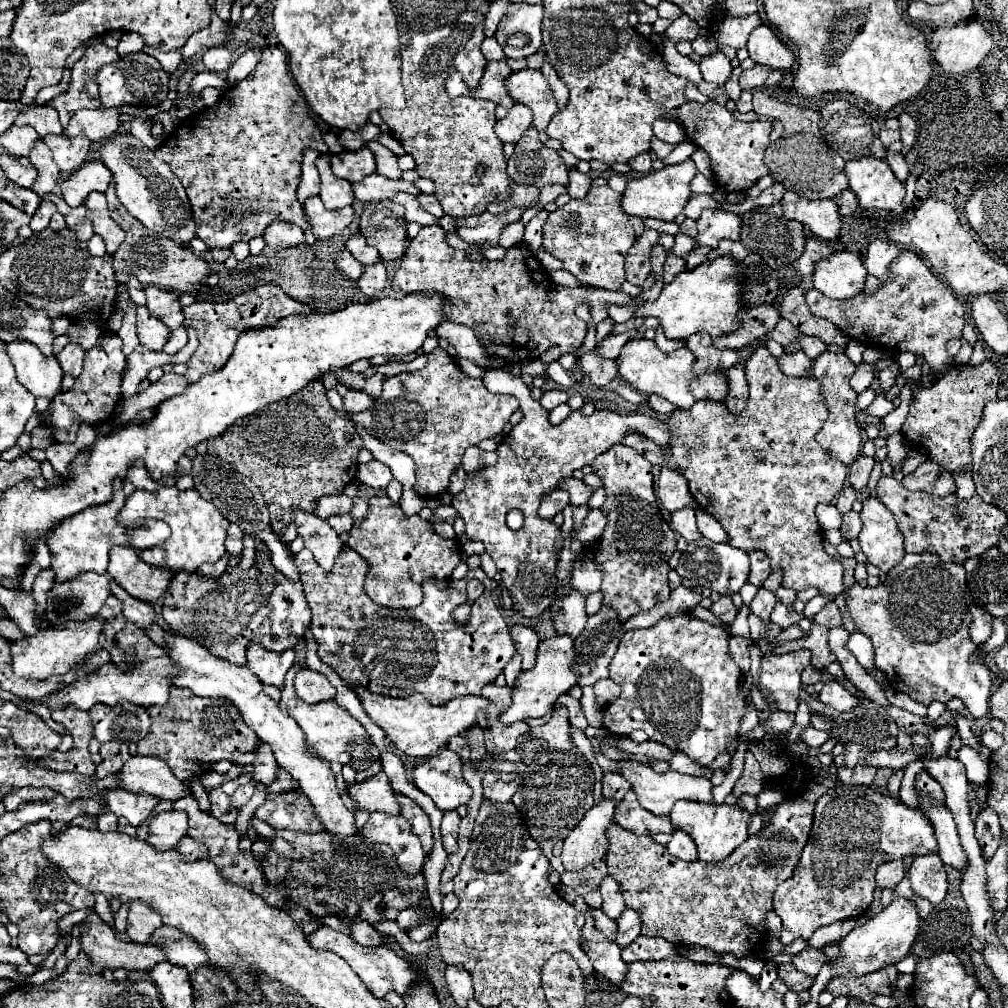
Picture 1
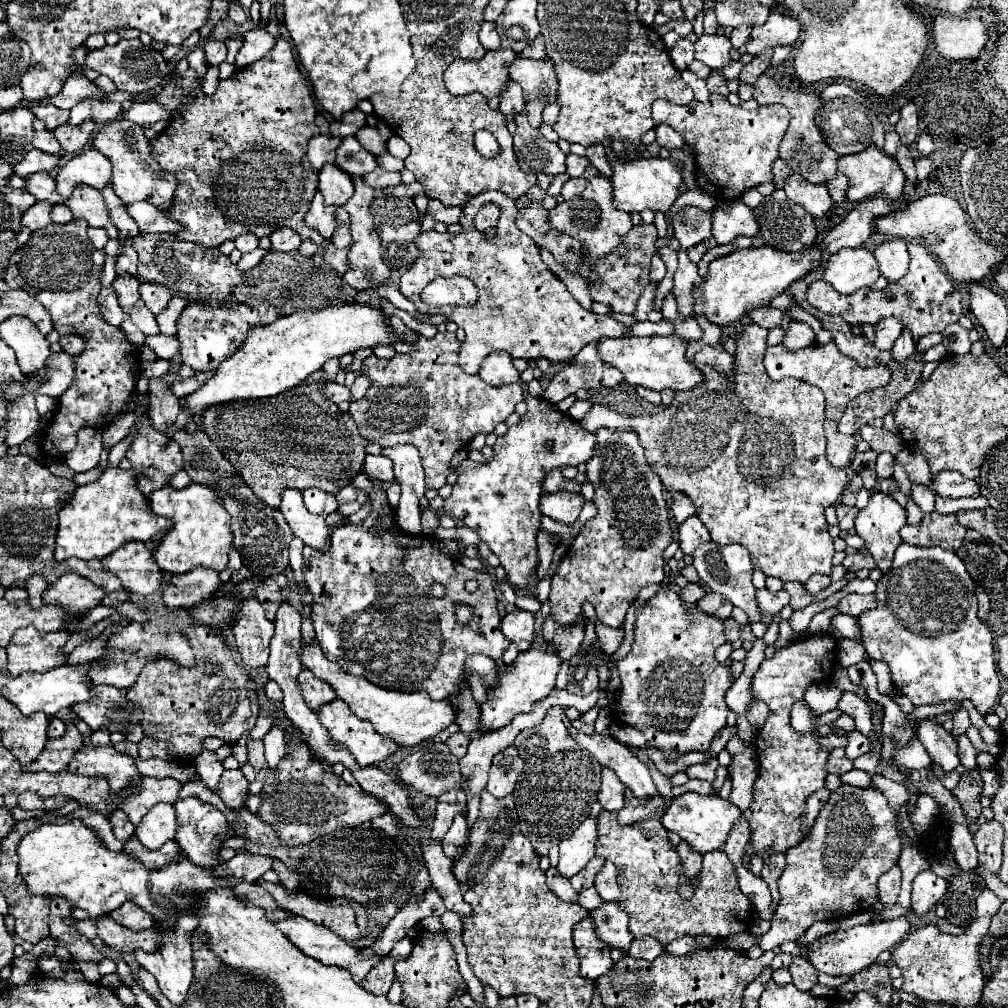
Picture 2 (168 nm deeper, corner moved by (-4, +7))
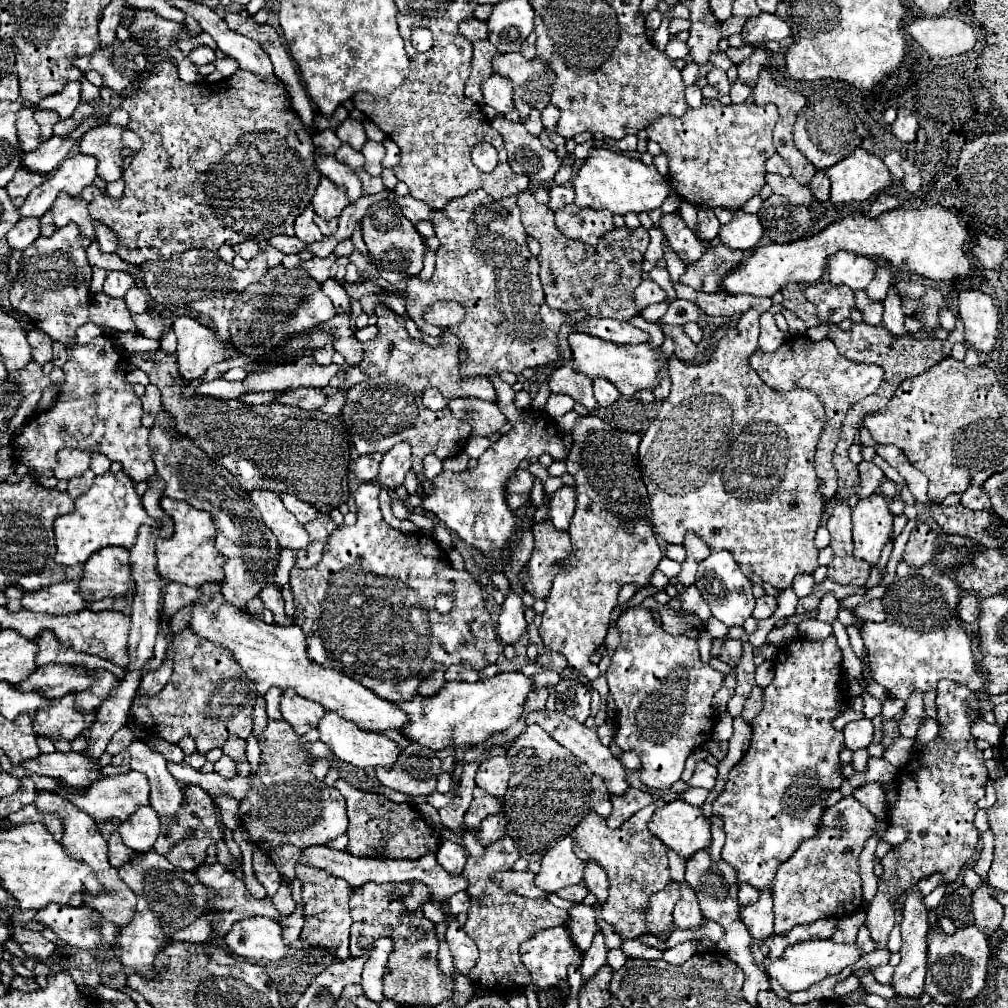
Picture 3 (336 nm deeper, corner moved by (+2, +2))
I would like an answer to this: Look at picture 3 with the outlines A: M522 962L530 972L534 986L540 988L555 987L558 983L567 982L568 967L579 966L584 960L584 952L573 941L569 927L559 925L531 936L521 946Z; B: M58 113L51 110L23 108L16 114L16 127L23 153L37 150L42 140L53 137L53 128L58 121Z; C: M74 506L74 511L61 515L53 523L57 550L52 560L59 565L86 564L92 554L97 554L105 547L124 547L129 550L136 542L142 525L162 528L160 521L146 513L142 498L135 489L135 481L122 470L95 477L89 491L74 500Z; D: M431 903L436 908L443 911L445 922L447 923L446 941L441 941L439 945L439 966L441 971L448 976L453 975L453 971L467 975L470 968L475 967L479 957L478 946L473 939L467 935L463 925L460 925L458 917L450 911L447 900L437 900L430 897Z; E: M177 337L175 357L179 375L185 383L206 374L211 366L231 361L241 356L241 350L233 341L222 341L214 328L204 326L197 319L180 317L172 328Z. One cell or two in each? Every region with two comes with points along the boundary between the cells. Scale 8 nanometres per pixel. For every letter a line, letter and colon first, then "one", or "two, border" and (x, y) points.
A: one
B: two, border (35, 109), (32, 116), (39, 127), (40, 136), (43, 139)
C: one
D: two, border (446, 941), (451, 955), (455, 969)
E: one

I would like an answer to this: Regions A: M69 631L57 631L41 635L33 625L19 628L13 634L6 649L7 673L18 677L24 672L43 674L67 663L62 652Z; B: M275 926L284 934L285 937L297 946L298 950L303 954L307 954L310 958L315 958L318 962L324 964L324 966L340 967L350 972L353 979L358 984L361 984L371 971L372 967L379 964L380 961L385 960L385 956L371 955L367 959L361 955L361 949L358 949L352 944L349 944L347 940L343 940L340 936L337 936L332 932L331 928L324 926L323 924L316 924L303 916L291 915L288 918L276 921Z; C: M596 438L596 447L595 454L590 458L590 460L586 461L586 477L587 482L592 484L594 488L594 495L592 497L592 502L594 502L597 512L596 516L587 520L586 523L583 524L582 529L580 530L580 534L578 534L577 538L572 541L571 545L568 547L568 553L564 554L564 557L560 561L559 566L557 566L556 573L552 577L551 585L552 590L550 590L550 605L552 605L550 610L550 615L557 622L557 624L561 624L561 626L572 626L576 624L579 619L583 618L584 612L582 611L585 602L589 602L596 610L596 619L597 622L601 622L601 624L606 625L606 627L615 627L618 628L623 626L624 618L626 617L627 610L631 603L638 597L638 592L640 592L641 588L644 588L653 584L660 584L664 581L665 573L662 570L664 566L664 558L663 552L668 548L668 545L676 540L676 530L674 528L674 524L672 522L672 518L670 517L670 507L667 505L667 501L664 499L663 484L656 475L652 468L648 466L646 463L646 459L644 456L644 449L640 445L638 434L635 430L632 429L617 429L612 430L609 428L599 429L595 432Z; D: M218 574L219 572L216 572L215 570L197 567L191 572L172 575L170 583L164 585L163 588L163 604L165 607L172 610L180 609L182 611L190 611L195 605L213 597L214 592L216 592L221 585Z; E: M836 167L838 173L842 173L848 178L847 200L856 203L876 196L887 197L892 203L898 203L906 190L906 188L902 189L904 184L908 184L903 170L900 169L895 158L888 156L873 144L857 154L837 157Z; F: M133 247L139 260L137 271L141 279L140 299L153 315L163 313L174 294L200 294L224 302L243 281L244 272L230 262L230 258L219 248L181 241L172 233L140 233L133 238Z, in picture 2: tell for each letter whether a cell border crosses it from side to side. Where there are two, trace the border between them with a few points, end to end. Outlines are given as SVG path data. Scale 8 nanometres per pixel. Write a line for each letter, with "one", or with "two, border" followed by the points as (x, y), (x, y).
A: one
B: one
C: one
D: one
E: one
F: two, border (141, 281), (146, 280), (160, 283), (173, 294)

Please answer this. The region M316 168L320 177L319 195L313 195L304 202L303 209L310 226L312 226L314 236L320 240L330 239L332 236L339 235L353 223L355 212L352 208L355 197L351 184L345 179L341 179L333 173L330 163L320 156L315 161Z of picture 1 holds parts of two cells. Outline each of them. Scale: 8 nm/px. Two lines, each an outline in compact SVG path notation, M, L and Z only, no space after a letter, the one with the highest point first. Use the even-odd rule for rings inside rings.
M324 157L317 158L315 164L321 181L319 196L324 206L331 210L351 206L355 201L351 184L336 176Z
M319 195L309 197L304 202L303 209L314 236L320 240L330 239L344 232L355 217L352 206L331 210L324 206Z

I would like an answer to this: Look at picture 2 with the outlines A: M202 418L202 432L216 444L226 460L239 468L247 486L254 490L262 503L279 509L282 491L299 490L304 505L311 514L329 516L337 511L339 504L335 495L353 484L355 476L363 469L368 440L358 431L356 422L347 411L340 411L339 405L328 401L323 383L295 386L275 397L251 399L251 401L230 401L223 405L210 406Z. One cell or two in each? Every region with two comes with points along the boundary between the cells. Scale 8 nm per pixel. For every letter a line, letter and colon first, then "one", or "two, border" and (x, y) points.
A: two, border (301, 492), (308, 487), (315, 487), (334, 495)

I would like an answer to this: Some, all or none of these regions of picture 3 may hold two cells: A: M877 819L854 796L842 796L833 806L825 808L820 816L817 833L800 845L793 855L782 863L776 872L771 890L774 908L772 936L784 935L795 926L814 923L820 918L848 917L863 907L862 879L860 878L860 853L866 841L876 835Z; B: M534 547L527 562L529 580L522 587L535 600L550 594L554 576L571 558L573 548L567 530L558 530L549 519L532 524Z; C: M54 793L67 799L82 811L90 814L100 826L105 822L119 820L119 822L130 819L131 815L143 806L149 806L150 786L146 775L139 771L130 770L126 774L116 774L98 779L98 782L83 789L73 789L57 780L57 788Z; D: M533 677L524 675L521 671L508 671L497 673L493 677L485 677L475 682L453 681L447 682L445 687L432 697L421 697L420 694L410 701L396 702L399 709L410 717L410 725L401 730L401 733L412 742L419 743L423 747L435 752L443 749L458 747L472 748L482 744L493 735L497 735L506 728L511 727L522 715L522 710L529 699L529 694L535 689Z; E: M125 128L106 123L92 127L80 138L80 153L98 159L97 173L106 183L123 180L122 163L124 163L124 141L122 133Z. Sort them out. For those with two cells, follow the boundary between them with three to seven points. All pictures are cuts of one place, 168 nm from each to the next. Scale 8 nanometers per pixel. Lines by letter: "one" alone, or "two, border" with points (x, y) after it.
A: one
B: one
C: one
D: one
E: one

